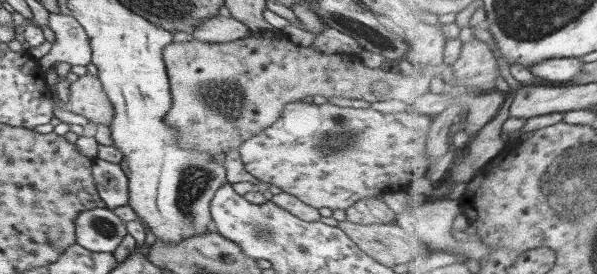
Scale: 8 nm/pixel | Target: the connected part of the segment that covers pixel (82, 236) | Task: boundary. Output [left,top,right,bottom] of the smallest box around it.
[74,207,126,253]

